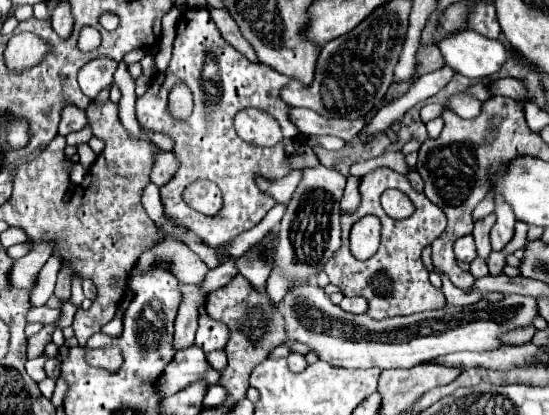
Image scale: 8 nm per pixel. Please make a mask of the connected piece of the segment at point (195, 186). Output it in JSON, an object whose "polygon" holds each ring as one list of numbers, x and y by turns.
{"polygon":[[199,180,189,185,182,196,190,208,206,216,216,216,222,208,221,191,209,180]]}

